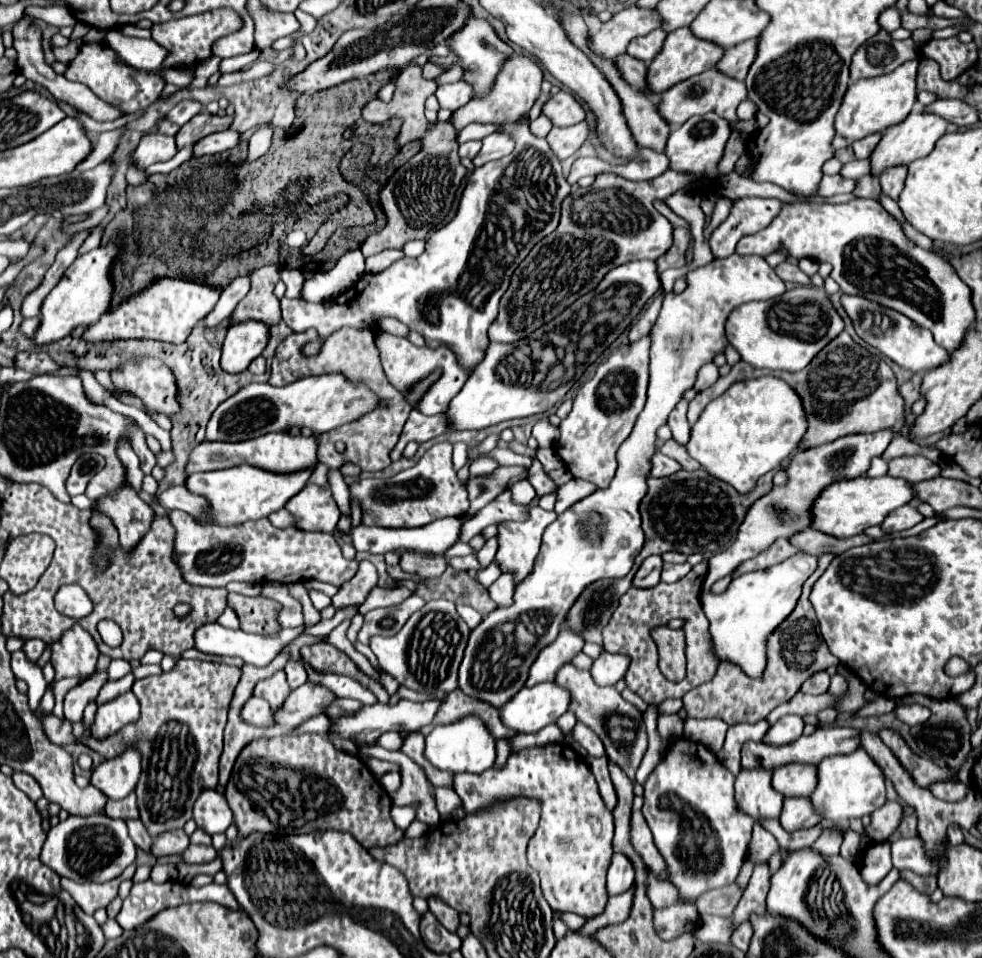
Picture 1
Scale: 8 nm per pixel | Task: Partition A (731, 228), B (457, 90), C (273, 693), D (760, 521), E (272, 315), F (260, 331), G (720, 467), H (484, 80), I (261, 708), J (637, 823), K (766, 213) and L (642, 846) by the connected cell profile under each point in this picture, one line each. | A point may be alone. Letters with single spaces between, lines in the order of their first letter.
A K
B
C
D
E
F
G
H
I
J L

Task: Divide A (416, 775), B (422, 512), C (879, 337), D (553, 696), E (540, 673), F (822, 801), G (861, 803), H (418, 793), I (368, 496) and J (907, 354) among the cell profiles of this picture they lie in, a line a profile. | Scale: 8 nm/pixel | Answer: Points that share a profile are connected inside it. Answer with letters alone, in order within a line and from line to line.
A H
B I
C J
D
E
F G

